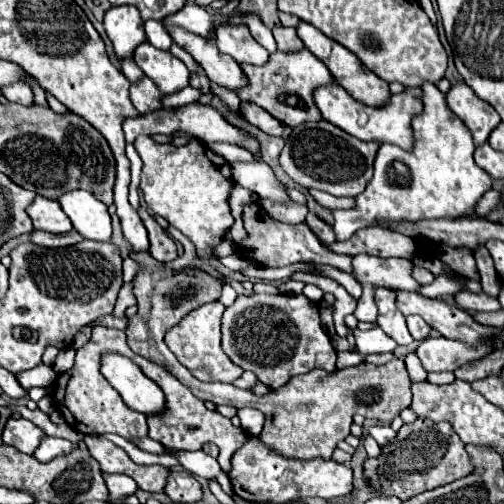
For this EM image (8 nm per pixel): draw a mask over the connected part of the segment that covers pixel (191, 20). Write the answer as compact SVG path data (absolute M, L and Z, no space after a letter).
M185 4L177 14L171 14L163 20L165 28L179 26L185 30L191 30L199 36L207 36L211 30L211 16L207 14L205 8L195 6L195 4Z

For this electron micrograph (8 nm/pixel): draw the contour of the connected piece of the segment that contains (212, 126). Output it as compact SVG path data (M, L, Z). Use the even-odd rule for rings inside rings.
M191 102L191 104L185 104L185 106L177 106L177 108L161 108L161 110L153 110L153 112L145 112L145 114L139 114L135 118L125 118L123 120L123 132L125 132L125 140L127 142L133 142L139 134L175 134L175 132L185 132L197 140L201 140L203 144L211 144L211 142L227 142L227 144L233 144L233 146L239 146L239 148L245 148L249 152L259 152L261 144L255 136L251 136L249 132L229 124L225 118L223 118L223 112L209 106L209 104L199 104L199 102Z

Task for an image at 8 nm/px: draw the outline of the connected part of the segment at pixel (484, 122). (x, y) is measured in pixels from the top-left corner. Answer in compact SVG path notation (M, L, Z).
M465 82L451 86L451 90L447 92L447 106L471 130L477 146L485 144L489 140L489 134L501 122L497 110L489 102L477 98L477 94Z

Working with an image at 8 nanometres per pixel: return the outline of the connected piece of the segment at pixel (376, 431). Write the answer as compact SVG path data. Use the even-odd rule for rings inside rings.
M373 426L371 430L369 430L369 434L379 442L379 444L385 444L387 440L391 442L391 440L395 440L395 432L391 430L391 426Z

